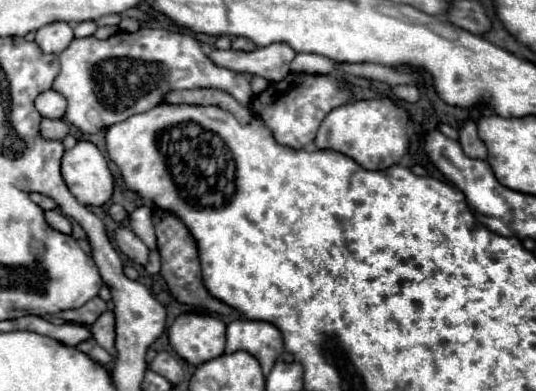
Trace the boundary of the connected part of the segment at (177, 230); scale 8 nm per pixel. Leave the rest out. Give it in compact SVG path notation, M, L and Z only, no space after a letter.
M153 208L153 226L155 226L155 234L157 234L157 248L159 248L159 254L161 254L161 272L159 274L167 282L173 298L183 302L183 304L201 306L201 308L205 308L209 312L215 312L215 314L223 314L223 316L231 314L233 308L229 308L221 300L213 298L207 292L207 288L203 286L201 266L199 266L199 256L197 256L197 244L195 244L191 232L187 230L187 226L175 214L163 212L161 208Z

